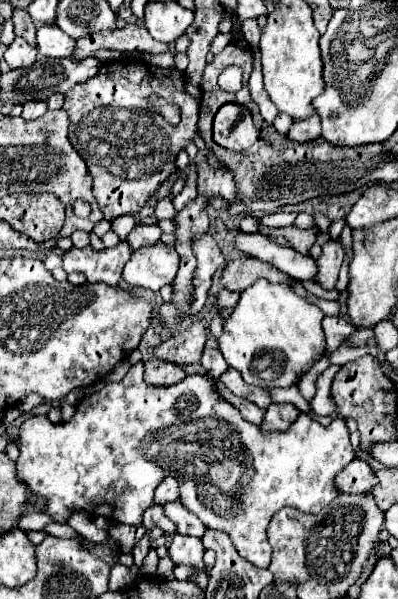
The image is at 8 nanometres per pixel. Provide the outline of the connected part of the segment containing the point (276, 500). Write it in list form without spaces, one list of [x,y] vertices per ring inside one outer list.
[[[144,362],[132,364],[124,380],[104,384],[102,390],[82,400],[70,422],[52,424],[46,416],[26,418],[20,426],[18,442],[18,480],[34,494],[46,498],[46,514],[56,522],[66,524],[72,510],[84,510],[112,522],[140,526],[142,512],[152,506],[156,486],[166,476],[174,476],[180,482],[180,502],[184,508],[196,514],[206,528],[226,532],[238,554],[256,568],[268,568],[270,564],[272,548],[266,540],[266,530],[272,516],[284,506],[318,514],[338,494],[334,476],[354,458],[342,418],[334,418],[324,426],[312,416],[300,414],[288,432],[262,434],[256,424],[240,416],[238,408],[214,392],[212,376],[194,374],[174,386],[154,388],[144,382]]]

